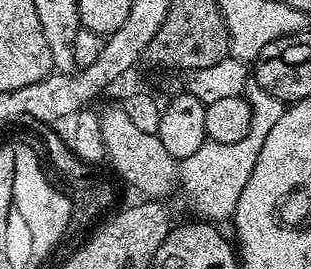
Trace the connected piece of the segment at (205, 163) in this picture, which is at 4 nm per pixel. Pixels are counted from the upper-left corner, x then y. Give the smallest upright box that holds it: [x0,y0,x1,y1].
[178,80,287,224]

